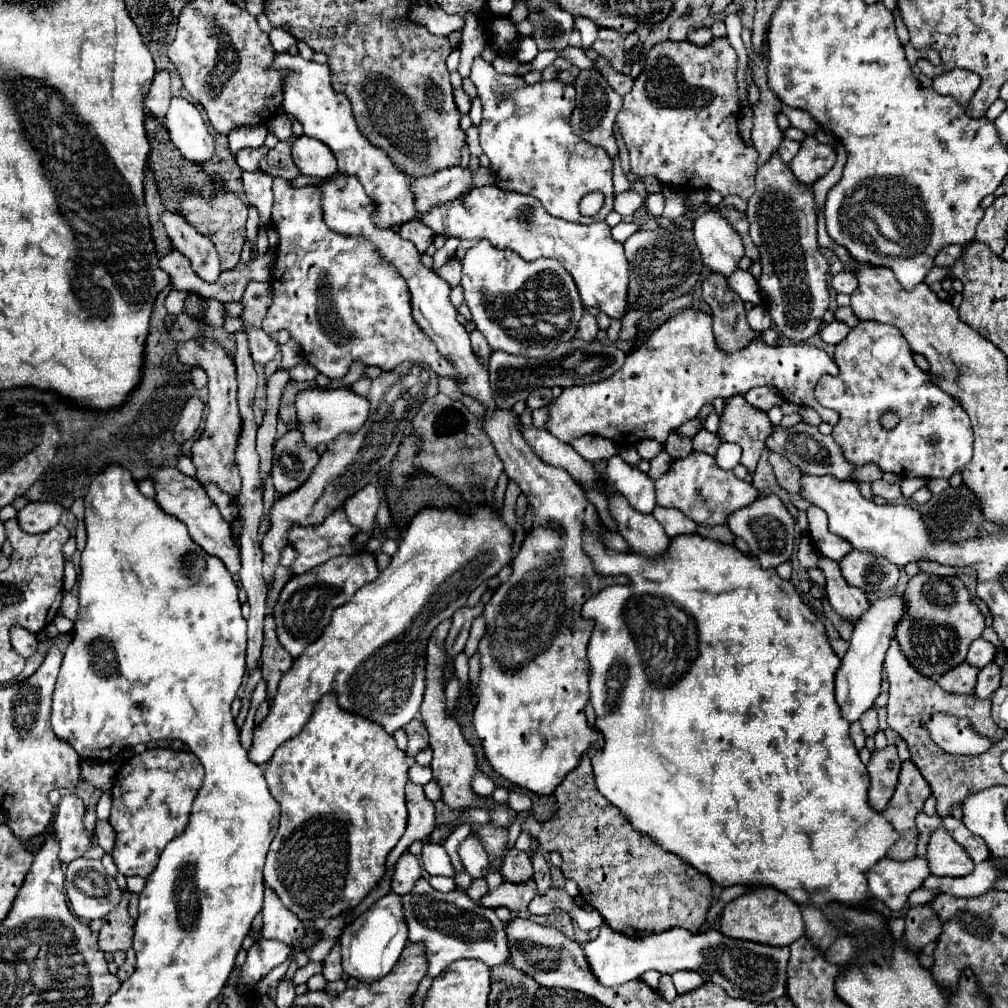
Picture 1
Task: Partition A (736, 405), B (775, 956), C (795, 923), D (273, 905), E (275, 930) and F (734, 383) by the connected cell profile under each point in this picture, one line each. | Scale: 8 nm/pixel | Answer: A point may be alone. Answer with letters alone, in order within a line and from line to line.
A
B
C
D E
F

